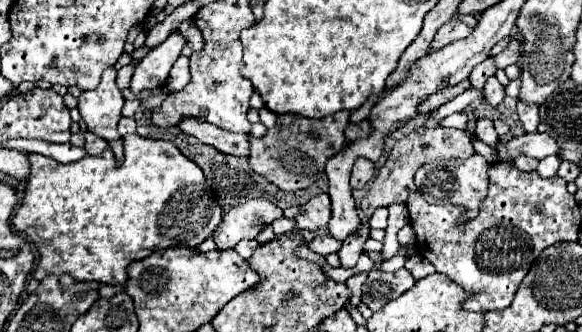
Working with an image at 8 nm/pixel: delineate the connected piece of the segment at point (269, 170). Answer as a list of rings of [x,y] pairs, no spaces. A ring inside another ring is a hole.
[[[338,112],[334,116],[324,118],[322,122],[314,122],[308,118],[298,118],[292,114],[284,114],[278,116],[278,122],[272,130],[268,130],[268,134],[264,138],[252,138],[250,136],[250,164],[252,170],[262,174],[264,178],[268,178],[272,184],[276,184],[280,190],[286,192],[296,192],[296,190],[304,190],[310,184],[314,184],[318,178],[324,176],[324,164],[330,156],[334,156],[334,152],[340,152],[346,144],[344,138],[344,128],[350,120],[350,112]],[[306,124],[314,124],[312,130],[318,130],[320,134],[316,138],[306,134]]]

